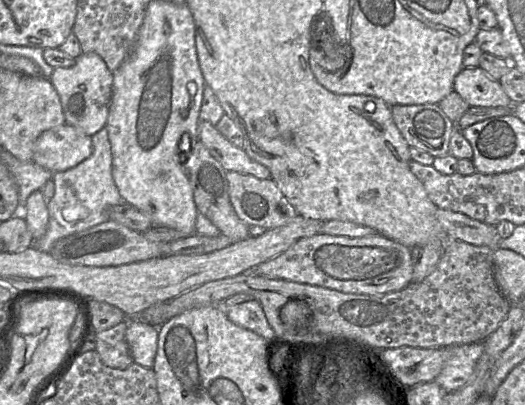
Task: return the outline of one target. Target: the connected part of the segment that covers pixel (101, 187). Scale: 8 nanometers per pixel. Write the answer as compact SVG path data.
M107 128L92 137L92 154L81 163L66 171L53 173L55 194L47 201L49 222L45 235L35 240L33 247L49 252L61 238L82 232L104 223L109 218L109 208L127 203L120 195L112 176L112 152Z

